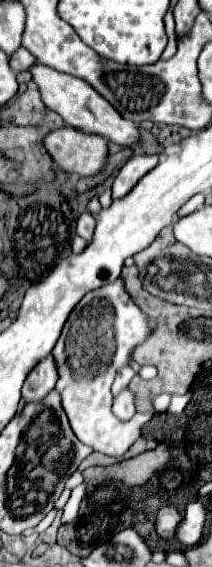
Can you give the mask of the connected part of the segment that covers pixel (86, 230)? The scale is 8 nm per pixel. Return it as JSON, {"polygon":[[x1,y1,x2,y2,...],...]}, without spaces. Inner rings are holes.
{"polygon":[[83,213,77,221,77,235,83,237,87,243,93,241,93,231,95,231,95,219,91,217,91,213]]}

